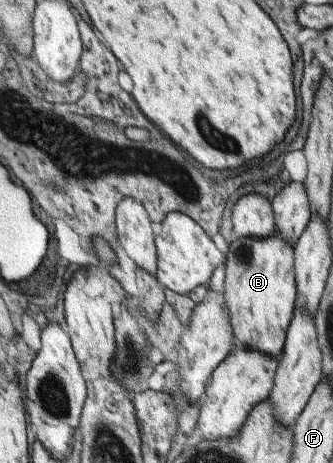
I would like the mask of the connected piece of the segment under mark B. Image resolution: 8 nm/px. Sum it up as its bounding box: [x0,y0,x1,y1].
[220,233,296,357]

